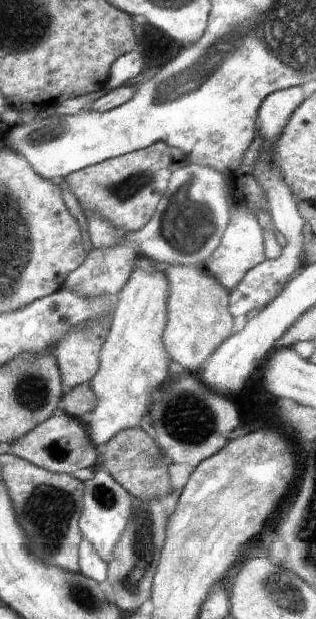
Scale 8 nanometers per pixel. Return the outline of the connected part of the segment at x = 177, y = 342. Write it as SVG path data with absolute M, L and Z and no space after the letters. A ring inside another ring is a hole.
M178 264L160 265L168 282L166 327L163 345L173 361L195 371L221 343L231 336L233 316L229 313L229 291L204 268Z

